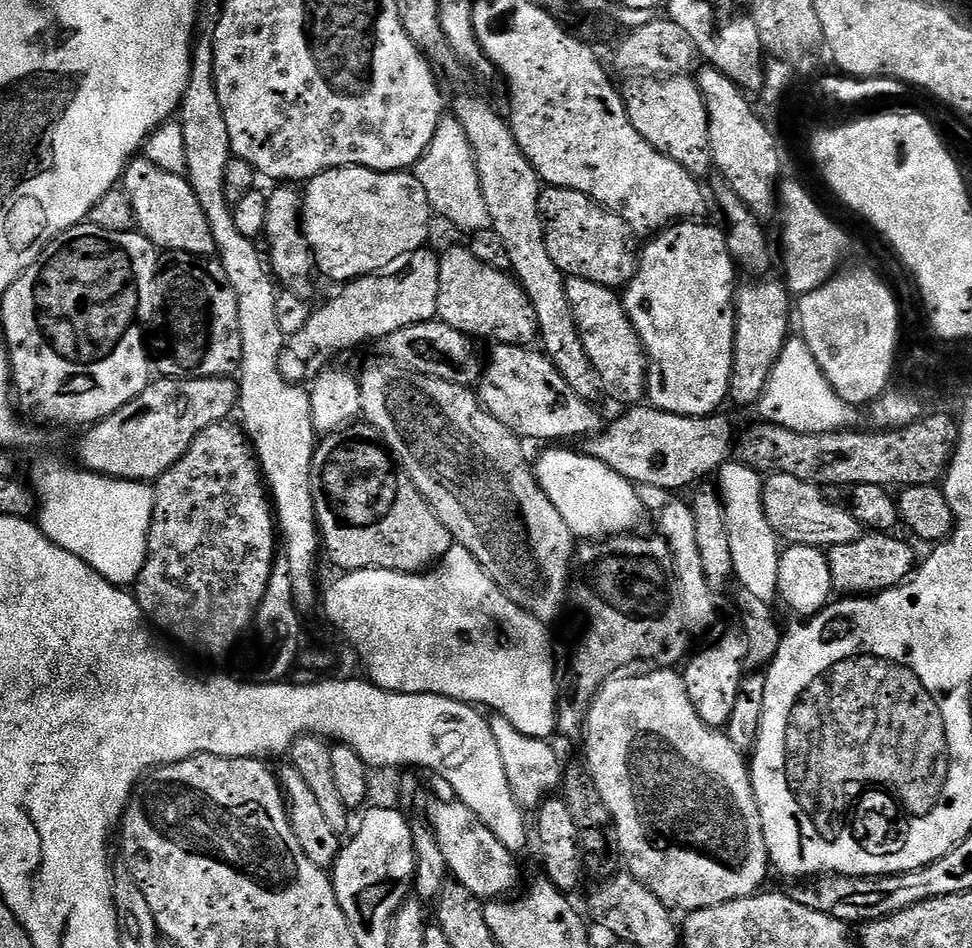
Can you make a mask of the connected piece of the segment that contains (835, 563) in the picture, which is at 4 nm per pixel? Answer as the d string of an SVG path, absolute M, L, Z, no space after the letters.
M872 530L861 534L854 542L834 544L827 549L828 565L833 589L837 593L860 598L865 594L884 592L887 588L898 588L912 575L918 564L918 556L904 540L884 530Z

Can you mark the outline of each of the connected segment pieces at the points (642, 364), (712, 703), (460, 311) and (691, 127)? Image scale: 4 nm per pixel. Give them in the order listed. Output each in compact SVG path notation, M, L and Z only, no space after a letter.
M577 276L567 277L564 289L586 358L596 371L599 391L614 403L624 404L620 406L639 405L646 396L648 357L626 314L623 299L613 289Z
M739 631L724 632L713 644L706 645L696 657L693 655L683 665L682 675L686 694L690 694L690 702L694 702L698 710L698 718L702 718L702 722L706 722L712 728L723 729L734 710L734 701L738 698L738 690L746 676L746 654L747 646L743 635Z
M464 246L464 248L448 248L445 252L439 253L440 269L438 270L438 304L436 306L436 315L442 321L446 322L446 326L454 326L454 330L462 330L467 336L479 338L481 336L484 340L492 340L496 344L519 344L521 346L531 345L531 340L535 341L538 336L538 329L536 327L536 315L534 314L534 306L530 306L530 298L524 292L524 287L519 280L513 278L507 271L490 266L486 262L482 262L478 258L474 258L471 247Z
M691 75L640 78L624 96L624 105L630 122L654 150L666 158L674 158L690 175L704 178L713 171L712 151L708 141L706 102Z

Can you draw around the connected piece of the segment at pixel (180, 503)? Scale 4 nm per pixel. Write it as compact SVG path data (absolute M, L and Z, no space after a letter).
M221 422L206 426L190 442L189 449L154 481L156 497L148 535L148 560L142 566L140 576L134 585L136 601L145 617L153 625L156 623L162 631L169 632L178 643L185 644L186 647L193 648L194 651L201 652L204 656L224 656L232 647L232 651L237 647L238 641L249 631L254 613L260 606L260 599L266 594L268 579L272 576L272 569L278 559L278 529L270 496L266 491L264 477L260 471L256 449L253 448L252 441L248 439L248 433L244 431L243 427L239 423L230 423Z

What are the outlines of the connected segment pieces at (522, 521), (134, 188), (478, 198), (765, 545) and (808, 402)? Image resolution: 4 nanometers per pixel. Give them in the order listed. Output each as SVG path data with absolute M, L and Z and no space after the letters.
M379 358L373 364L364 368L364 373L359 373L358 383L360 385L360 411L363 419L368 419L368 424L381 436L383 447L390 453L393 461L402 469L403 475L422 494L422 498L438 514L442 526L450 530L453 541L459 547L470 550L470 554L488 572L491 580L498 585L507 596L522 610L530 615L536 616L539 620L551 622L556 620L564 612L564 603L567 605L570 600L570 565L572 557L578 547L570 526L562 522L562 514L554 510L554 502L550 502L548 495L542 490L542 486L536 480L536 473L530 460L524 457L525 445L521 437L513 434L494 414L490 414L480 402L480 397L472 388L463 388L454 382L446 382L442 378L430 378L426 374L412 372L401 364L394 364L387 358Z
M133 158L129 160L124 170L122 190L128 196L130 206L134 210L135 227L155 248L158 250L168 248L169 253L185 252L209 258L217 255L216 243L212 240L208 223L202 214L202 206L198 206L198 198L190 186L187 175L162 170L162 166L154 166L154 162L150 162L147 158Z
M448 114L441 119L434 138L416 163L414 174L418 182L422 182L422 190L426 190L426 198L430 198L430 206L437 217L445 216L465 234L489 227L486 201L482 198L472 147L466 138L466 130L462 130L455 115Z
M729 462L718 473L718 495L724 501L726 534L730 534L730 554L734 558L734 576L743 591L765 602L777 599L776 561L778 537L764 513L761 473L739 462Z
M789 338L766 382L758 411L761 421L777 424L786 430L816 434L847 429L851 425L848 423L852 420L854 408L836 393L834 386L830 386L806 342L802 338Z

